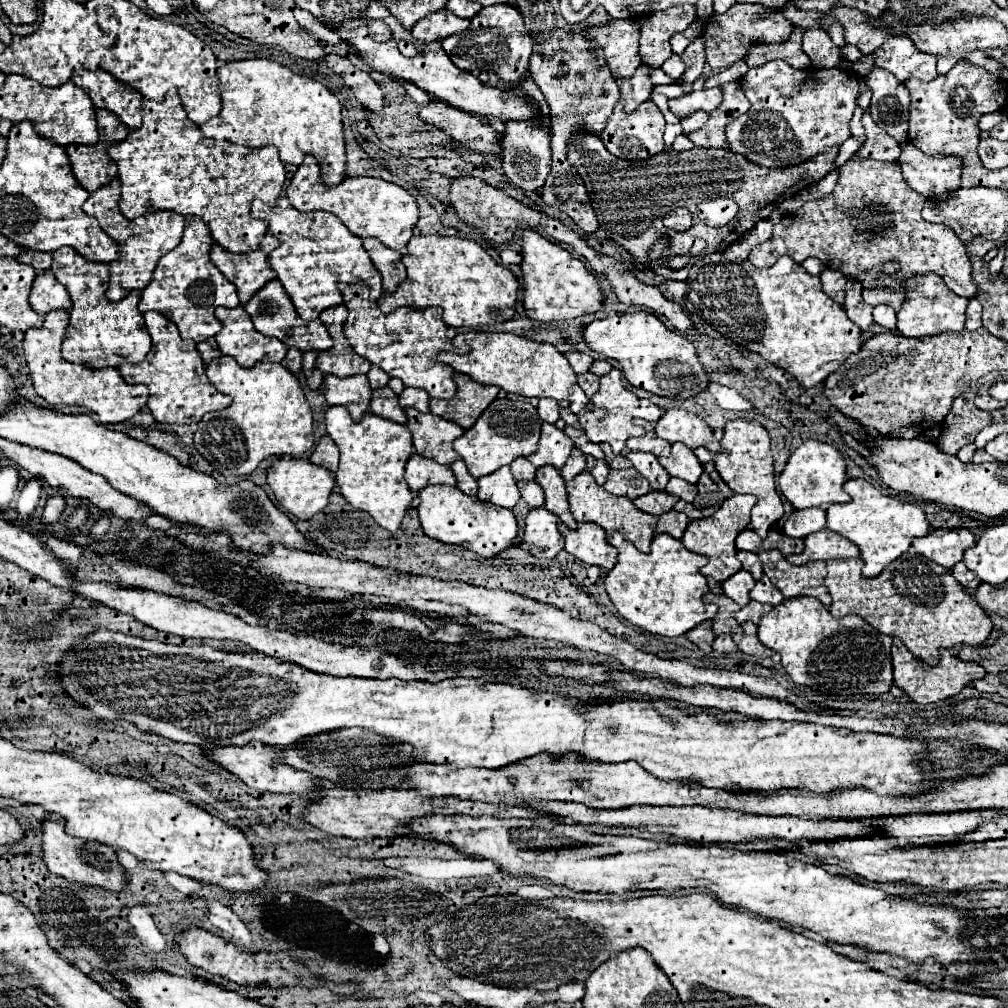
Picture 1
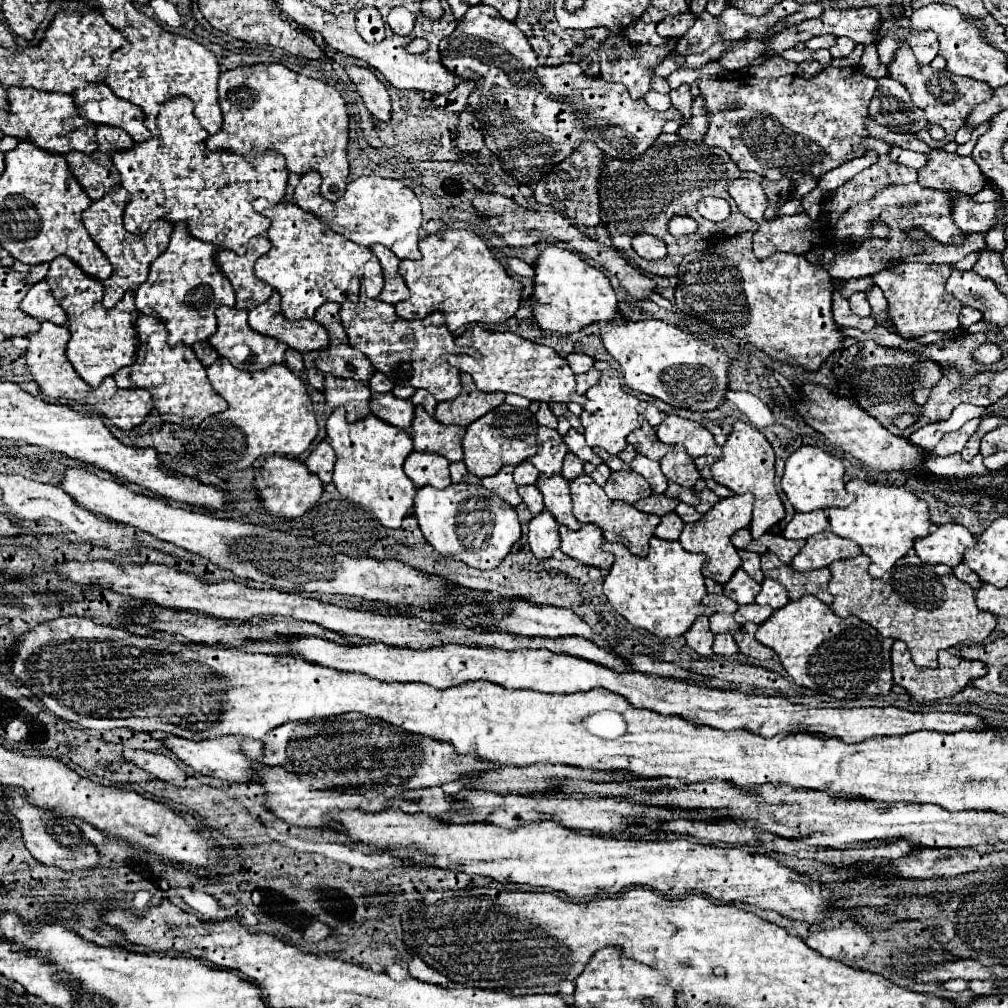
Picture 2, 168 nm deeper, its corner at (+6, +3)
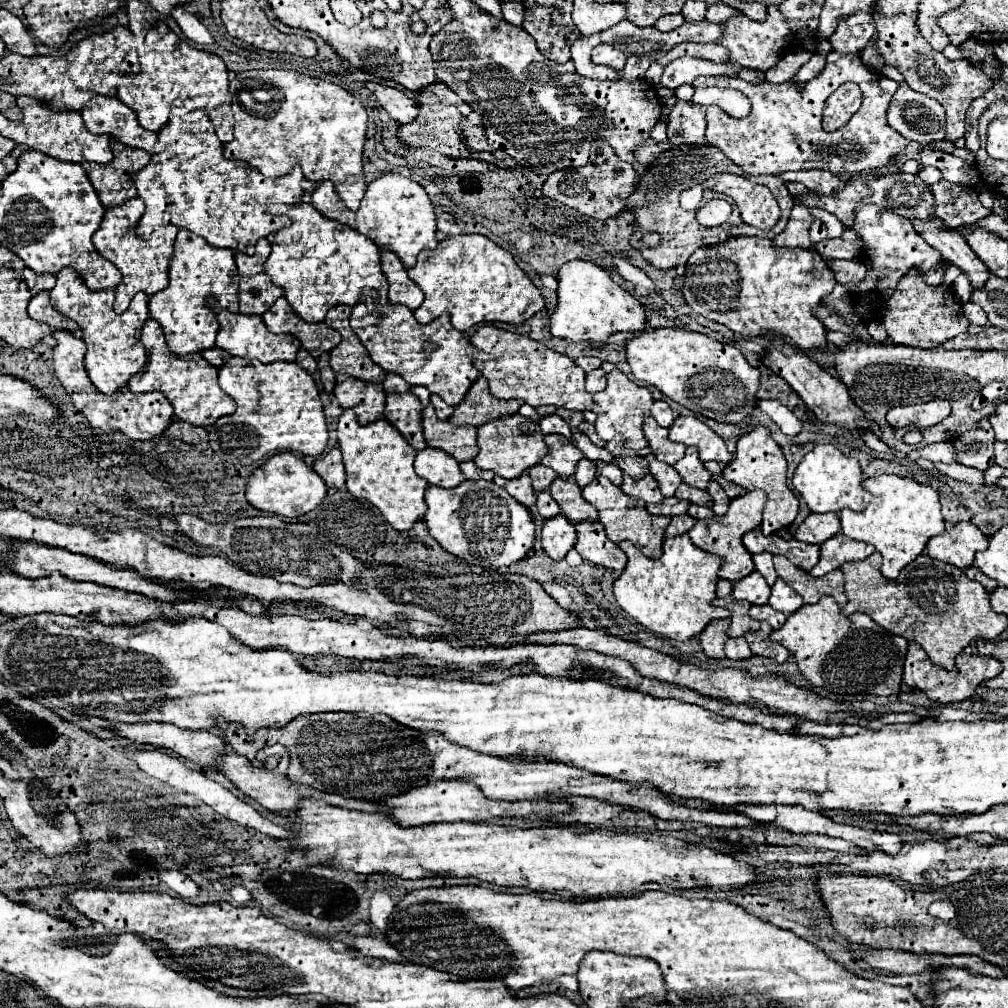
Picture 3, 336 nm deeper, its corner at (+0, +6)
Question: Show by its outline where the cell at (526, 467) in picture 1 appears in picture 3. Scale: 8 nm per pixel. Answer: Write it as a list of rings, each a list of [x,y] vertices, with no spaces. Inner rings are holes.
[[[541,464],[529,468],[529,476],[531,476],[531,482],[533,482],[533,490],[535,492],[547,490],[549,484],[557,478],[557,474],[553,470],[549,470],[547,466],[541,466]]]

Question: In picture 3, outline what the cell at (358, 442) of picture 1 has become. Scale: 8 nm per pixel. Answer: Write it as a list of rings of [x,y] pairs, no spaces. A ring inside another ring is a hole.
[[[343,410],[337,422],[337,442],[343,452],[347,490],[355,498],[363,498],[377,506],[395,530],[409,530],[417,520],[423,518],[427,510],[423,500],[427,482],[413,470],[417,452],[405,442],[403,434],[391,426],[391,422],[381,418],[361,426],[353,410]]]

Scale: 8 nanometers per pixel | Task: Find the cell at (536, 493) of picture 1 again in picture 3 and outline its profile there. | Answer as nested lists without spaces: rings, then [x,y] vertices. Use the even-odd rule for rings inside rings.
[[[547,490],[537,492],[537,510],[539,510],[539,514],[541,514],[545,520],[559,514],[559,506],[557,506],[557,502],[551,498],[551,494],[549,494]]]

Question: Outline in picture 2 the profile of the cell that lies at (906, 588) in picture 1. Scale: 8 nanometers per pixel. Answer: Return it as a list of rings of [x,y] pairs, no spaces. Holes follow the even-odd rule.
[[[865,554],[858,555],[851,559],[843,559],[837,563],[829,565],[829,571],[833,575],[829,593],[835,597],[831,609],[839,617],[849,617],[855,615],[861,621],[867,621],[873,625],[883,637],[891,639],[901,639],[907,643],[911,657],[917,667],[937,667],[937,653],[943,649],[949,649],[959,643],[983,643],[991,631],[997,625],[997,619],[989,611],[981,611],[975,603],[975,591],[959,581],[953,575],[953,569],[947,565],[927,565],[923,563],[917,555],[907,555],[897,561],[893,571],[885,573],[883,579],[873,579],[869,577],[868,567],[871,561]]]

